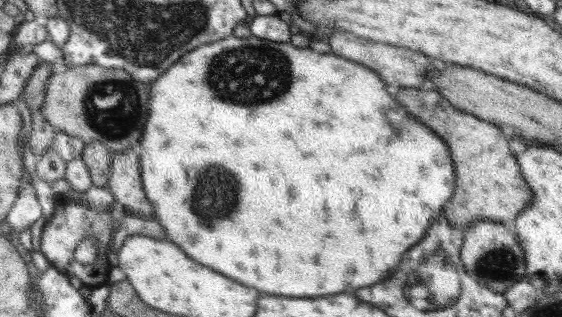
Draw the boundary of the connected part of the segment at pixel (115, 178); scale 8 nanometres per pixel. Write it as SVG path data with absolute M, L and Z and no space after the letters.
M137 148L113 156L108 186L114 200L126 208L126 214L154 218L154 207L144 194L140 174L140 157Z

